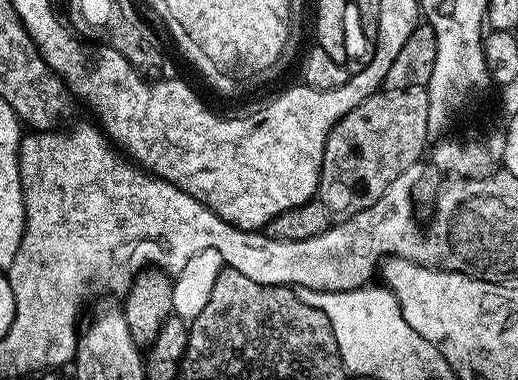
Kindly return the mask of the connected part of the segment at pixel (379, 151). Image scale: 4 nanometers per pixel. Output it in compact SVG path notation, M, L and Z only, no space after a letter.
M425 86L400 88L392 90L383 88L377 94L368 96L352 112L348 112L328 132L328 140L324 144L322 167L318 177L316 198L322 202L330 216L345 220L356 216L356 212L364 212L364 208L372 208L380 196L408 168L418 166L418 157L427 153L426 141L431 137L428 132L428 92Z

